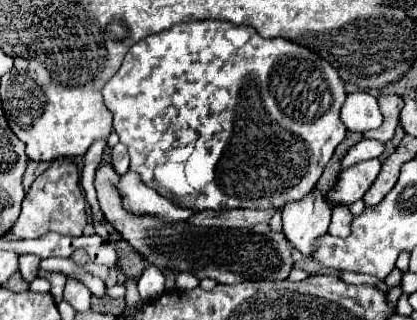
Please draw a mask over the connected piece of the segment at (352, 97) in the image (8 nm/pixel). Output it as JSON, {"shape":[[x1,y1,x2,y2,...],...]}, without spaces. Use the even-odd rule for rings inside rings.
{"shape":[[365,91,349,93,343,107,341,107,341,119,349,131,371,131,381,125,381,111,377,105,377,99]]}

